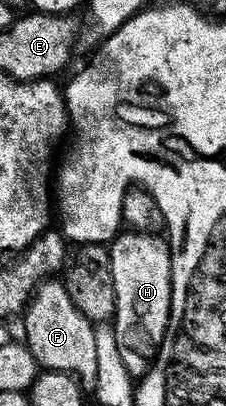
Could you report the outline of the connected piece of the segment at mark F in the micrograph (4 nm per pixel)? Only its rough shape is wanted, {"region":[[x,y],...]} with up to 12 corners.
{"region":[[46,280],[23,311],[38,367],[97,379],[95,326],[64,281]]}

